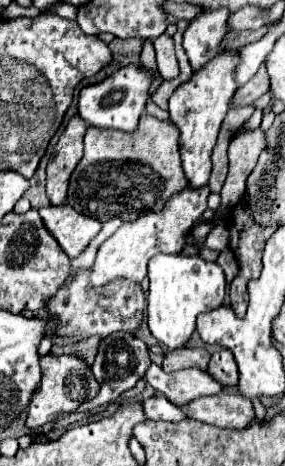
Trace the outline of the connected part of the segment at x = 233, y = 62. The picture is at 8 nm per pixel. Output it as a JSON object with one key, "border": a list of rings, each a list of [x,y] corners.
{"border":[[[222,52],[210,60],[210,64],[194,70],[190,80],[180,84],[174,94],[170,96],[170,120],[180,130],[180,144],[182,144],[182,168],[192,188],[204,186],[208,182],[212,164],[210,154],[216,144],[216,136],[220,124],[230,108],[230,100],[238,90],[234,80],[234,68],[238,66],[238,52]]]}

